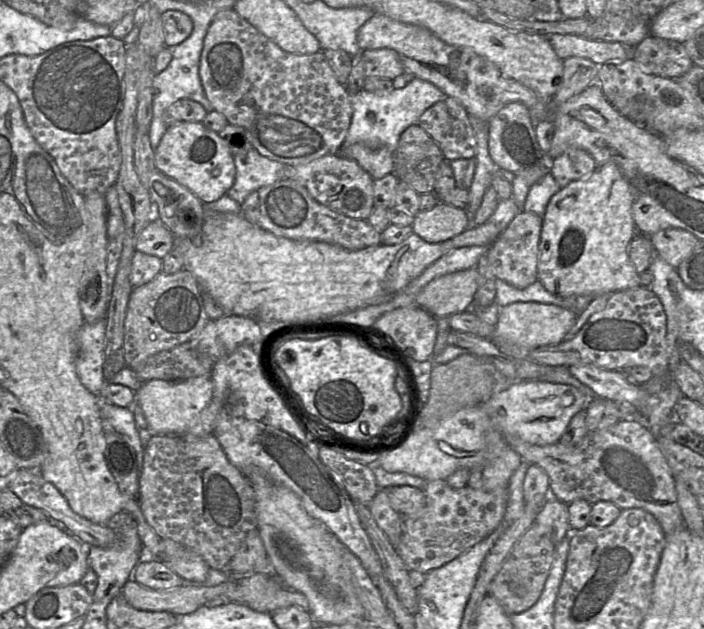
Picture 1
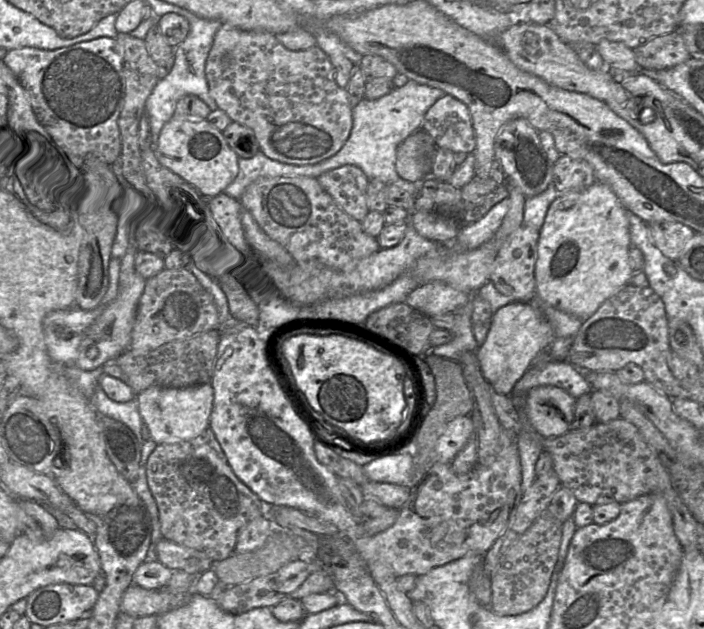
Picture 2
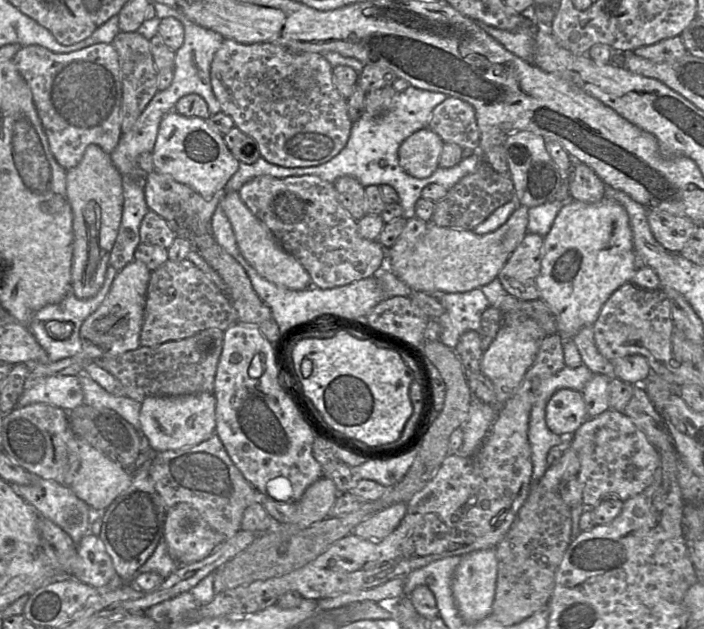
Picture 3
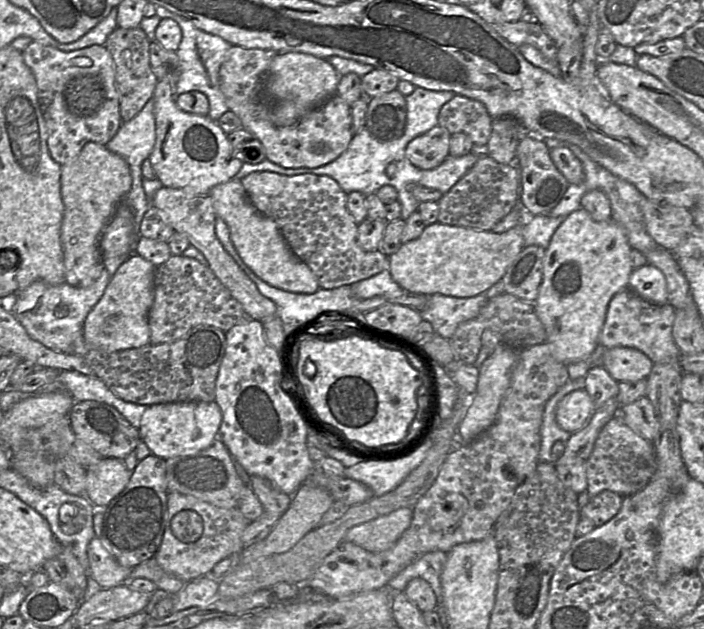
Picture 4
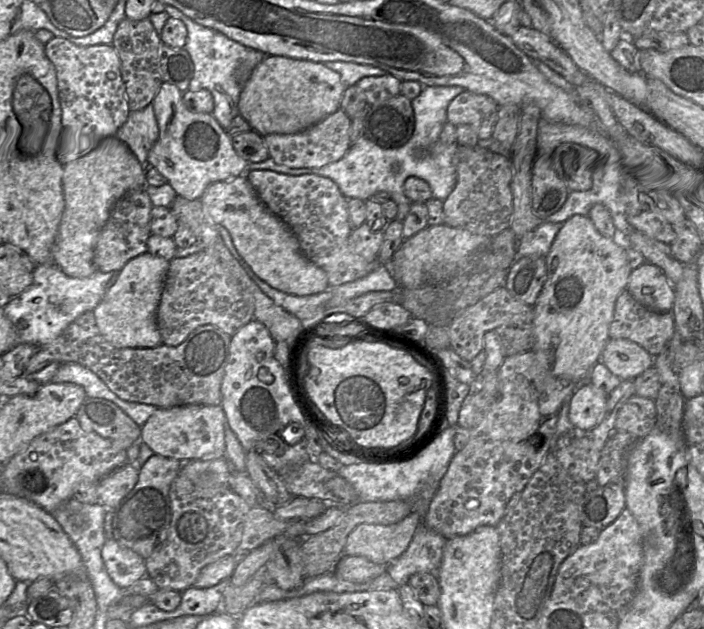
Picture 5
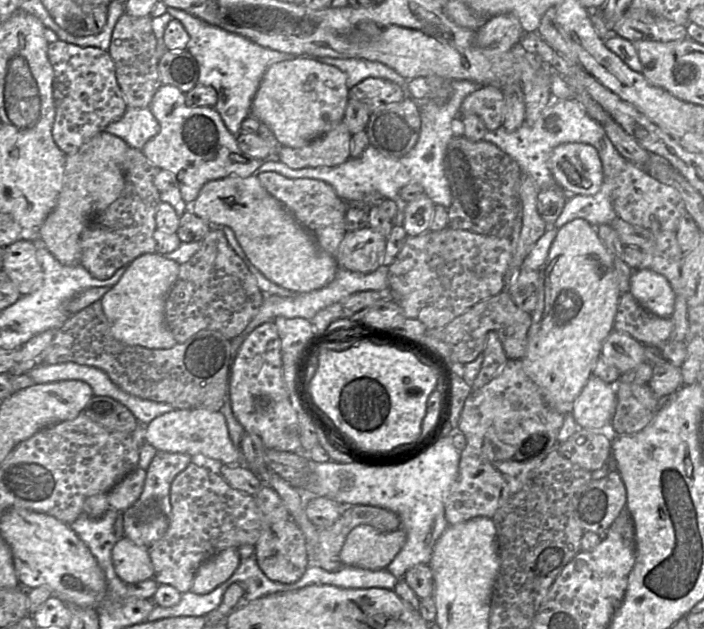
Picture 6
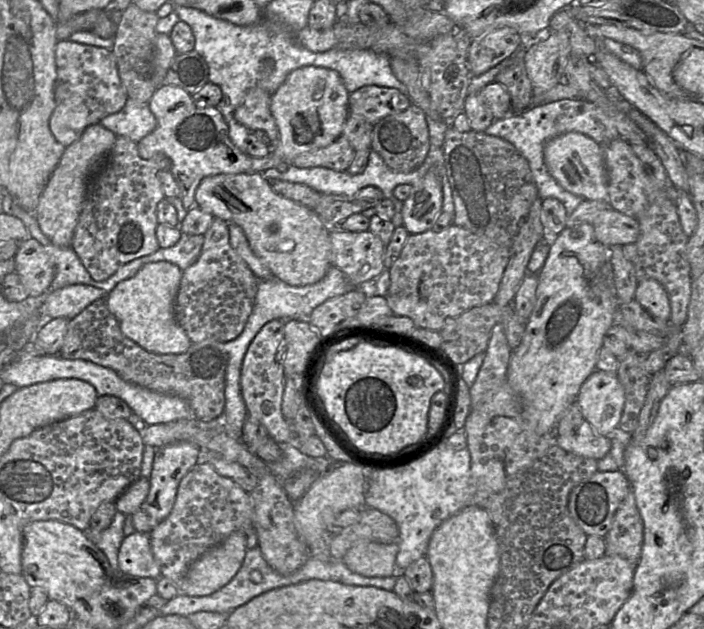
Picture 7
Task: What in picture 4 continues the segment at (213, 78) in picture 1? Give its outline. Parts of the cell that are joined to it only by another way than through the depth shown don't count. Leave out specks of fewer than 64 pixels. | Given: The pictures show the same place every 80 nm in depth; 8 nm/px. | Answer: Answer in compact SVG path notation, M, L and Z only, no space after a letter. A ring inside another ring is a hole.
M231 45L219 69L219 85L229 111L242 122L242 129L254 135L263 145L266 159L287 169L318 168L337 159L349 146L352 137L350 106L337 94L311 109L291 126L276 126L268 119L268 104L262 102L261 94L266 89L266 78L276 52L267 49L246 49Z

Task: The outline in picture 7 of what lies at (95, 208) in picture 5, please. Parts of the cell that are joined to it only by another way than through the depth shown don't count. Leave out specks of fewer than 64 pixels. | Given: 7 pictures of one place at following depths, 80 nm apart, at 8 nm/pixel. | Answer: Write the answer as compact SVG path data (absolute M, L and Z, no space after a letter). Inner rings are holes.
M101 123L89 126L64 154L45 187L35 216L42 233L58 247L71 247L79 215L87 198L90 181L103 167L117 135Z

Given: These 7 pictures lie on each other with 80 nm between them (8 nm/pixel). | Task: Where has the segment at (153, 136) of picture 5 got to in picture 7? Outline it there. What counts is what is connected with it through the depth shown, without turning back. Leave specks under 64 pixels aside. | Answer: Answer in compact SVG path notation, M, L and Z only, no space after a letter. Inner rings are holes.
M129 98L119 112L106 116L100 123L117 136L138 143L154 131L157 119L150 110L149 103Z

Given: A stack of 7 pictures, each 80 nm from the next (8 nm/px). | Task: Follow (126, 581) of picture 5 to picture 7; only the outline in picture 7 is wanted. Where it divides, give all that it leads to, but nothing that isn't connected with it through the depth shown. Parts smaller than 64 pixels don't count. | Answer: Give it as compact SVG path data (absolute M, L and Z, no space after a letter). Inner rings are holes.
M134 532L124 537L118 552L118 569L125 575L158 580L159 566L150 547L150 534Z

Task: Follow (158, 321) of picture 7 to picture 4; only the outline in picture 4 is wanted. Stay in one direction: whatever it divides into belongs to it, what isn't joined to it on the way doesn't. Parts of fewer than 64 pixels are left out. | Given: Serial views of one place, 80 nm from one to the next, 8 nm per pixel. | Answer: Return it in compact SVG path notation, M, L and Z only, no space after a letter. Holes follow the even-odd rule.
M136 253L124 261L112 276L101 299L85 319L83 338L87 344L109 352L150 344L148 312L154 299L155 270L155 265Z

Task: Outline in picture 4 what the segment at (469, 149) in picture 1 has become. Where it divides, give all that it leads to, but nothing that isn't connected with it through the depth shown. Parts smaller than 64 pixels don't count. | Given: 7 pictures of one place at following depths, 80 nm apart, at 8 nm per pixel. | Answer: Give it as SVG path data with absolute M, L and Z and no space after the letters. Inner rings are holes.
M455 95L445 103L438 115L438 126L447 129L451 135L456 133L468 135L475 146L485 146L487 144L492 132L492 124L493 119L483 103L462 95Z

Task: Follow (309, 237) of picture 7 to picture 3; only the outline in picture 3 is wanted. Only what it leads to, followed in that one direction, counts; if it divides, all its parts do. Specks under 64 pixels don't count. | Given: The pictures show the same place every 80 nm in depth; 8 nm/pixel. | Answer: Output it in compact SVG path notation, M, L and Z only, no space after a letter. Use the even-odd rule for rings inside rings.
M226 192L219 205L232 226L238 248L247 262L266 280L291 290L304 290L312 287L311 278L300 262L286 252L270 230L248 209L239 192Z

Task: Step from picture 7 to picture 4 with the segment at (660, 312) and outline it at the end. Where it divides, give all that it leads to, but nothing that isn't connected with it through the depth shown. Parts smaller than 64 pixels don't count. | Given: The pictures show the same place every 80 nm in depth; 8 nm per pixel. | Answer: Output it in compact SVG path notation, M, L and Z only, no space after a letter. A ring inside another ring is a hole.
M650 263L632 272L629 287L649 302L659 305L669 303L665 275Z

